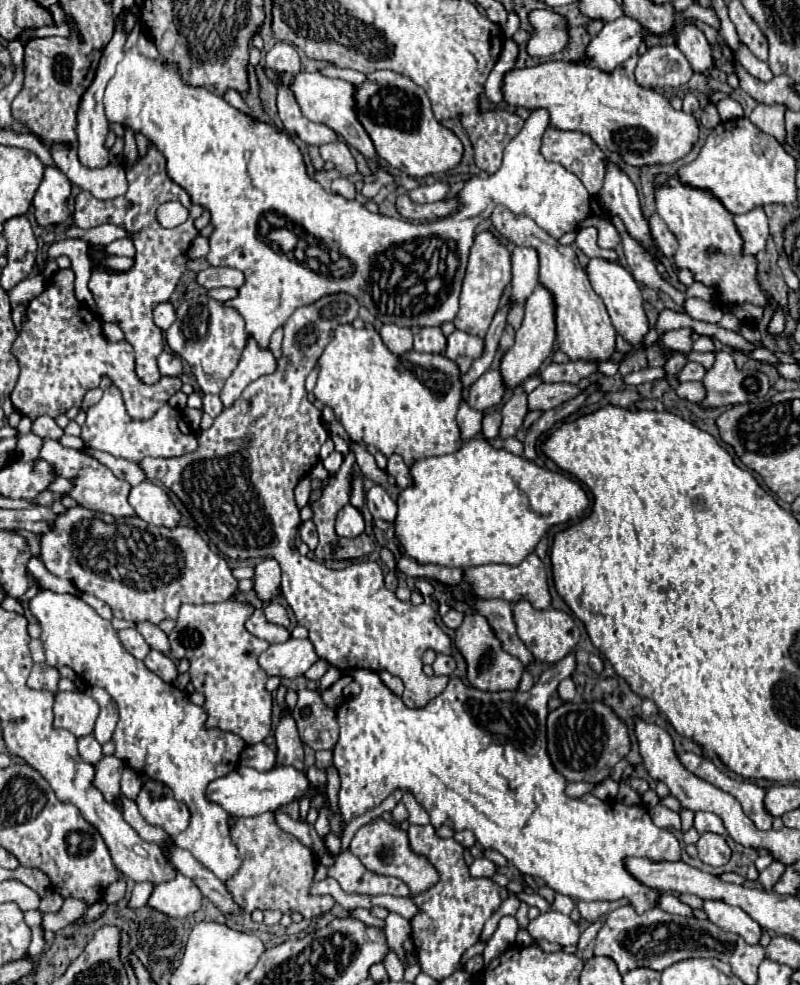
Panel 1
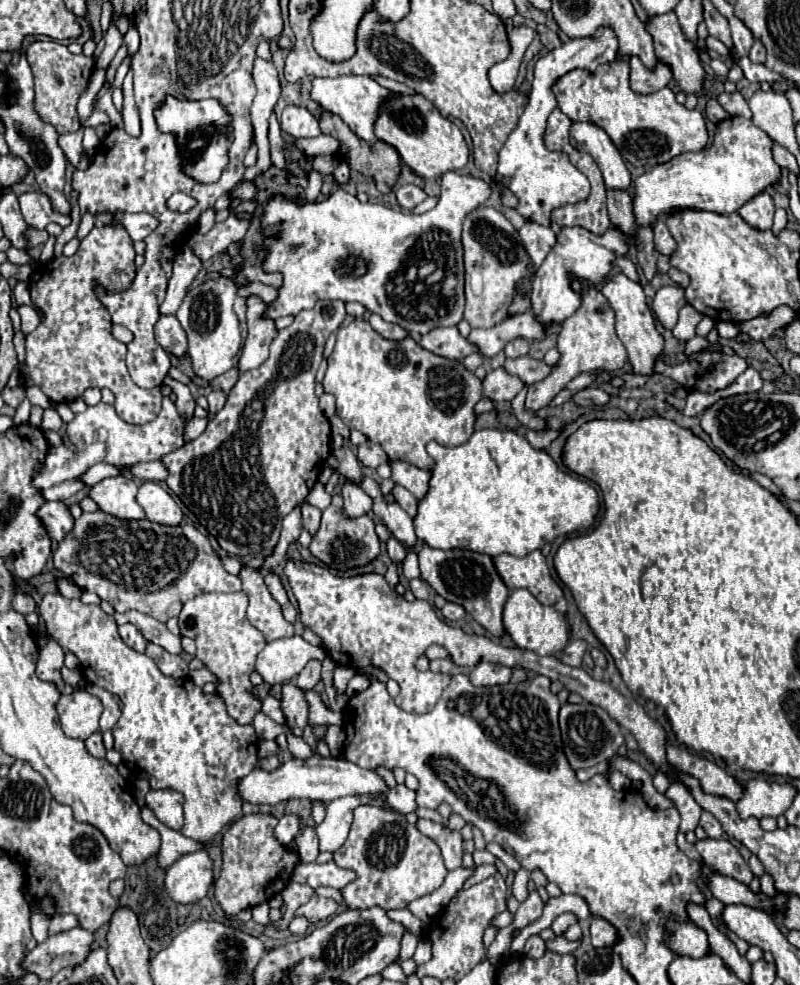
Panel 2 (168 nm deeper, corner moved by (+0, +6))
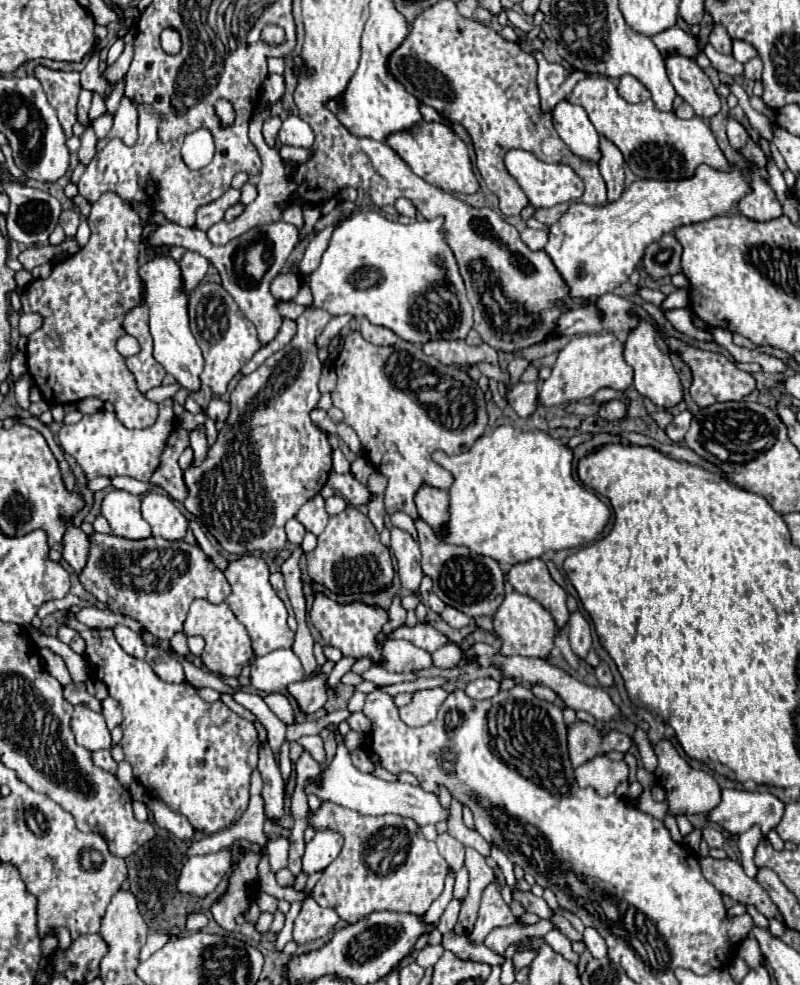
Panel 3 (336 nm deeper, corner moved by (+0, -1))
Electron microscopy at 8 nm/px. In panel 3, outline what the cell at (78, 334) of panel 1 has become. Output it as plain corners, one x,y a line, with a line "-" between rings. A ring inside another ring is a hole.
104,193
96,203
92,203
88,225
92,229
88,245
70,259
56,263
48,279
36,279
22,291
20,297
22,311
40,313
44,319
42,327
32,335
28,335
26,365
34,383
38,385
48,403
66,405
66,403
78,403
86,397
98,397
102,401
110,401
116,407
116,415
126,427
130,429
150,427
158,417
158,405
148,401
136,389
134,375
128,371
124,357
116,351
116,341
122,335
126,335
122,327
124,311
134,309
142,301
142,281
138,277
142,219
118,195

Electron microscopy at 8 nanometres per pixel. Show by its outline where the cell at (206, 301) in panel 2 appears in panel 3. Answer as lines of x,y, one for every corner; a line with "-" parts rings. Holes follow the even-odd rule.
218,283
198,285
190,293
188,311
190,311
190,329
196,337
198,347
202,349
202,355
206,361
200,379
204,385
208,385
212,389
214,395
220,397
226,393
230,379
240,373
242,365
252,359
252,355
262,347
262,343
258,343
258,333
256,333
254,323
250,323
242,315
242,311
234,303
232,295

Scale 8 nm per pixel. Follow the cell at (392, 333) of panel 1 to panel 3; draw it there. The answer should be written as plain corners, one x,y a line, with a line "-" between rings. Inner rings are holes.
362,319
360,323
360,333
366,341
374,343
374,345
394,345
398,341
398,337
386,329
386,327
378,327
378,325
372,325
368,319

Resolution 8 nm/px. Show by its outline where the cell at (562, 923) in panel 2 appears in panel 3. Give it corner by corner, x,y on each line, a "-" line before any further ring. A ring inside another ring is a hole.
552,929
550,933
546,933
544,935
544,939
546,939
546,943
554,949
554,951
558,951
560,955
564,955
564,959
568,959
570,963
574,963
574,965
578,965
578,955
572,951
572,945
570,945
570,939
562,933
562,931
558,931
558,929

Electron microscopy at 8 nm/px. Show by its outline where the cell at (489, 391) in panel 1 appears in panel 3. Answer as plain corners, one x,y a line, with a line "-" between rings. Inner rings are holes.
518,383
506,399
520,417
530,417
538,407
538,383

